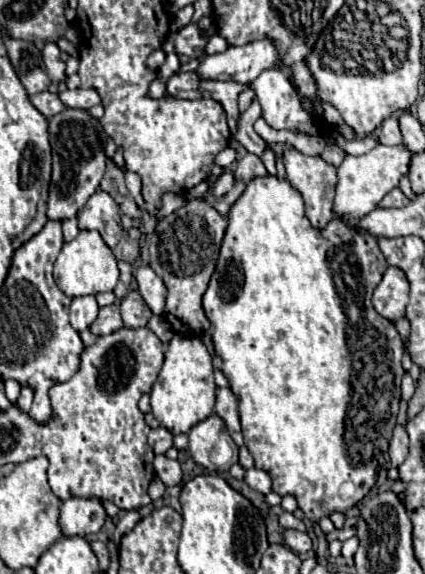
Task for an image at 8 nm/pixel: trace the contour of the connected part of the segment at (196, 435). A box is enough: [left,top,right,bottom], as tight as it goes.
[189,415,239,473]

